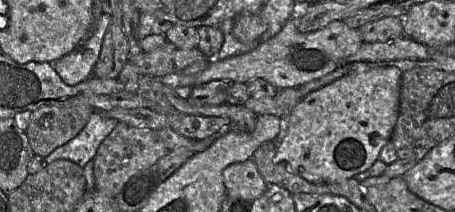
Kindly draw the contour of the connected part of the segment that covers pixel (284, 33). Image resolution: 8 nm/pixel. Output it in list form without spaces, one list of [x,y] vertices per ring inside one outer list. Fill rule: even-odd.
[[[299,16],[291,17],[278,34],[248,53],[222,60],[208,58],[209,65],[201,73],[195,75],[171,73],[162,78],[163,83],[173,88],[193,88],[213,80],[248,83],[261,78],[278,90],[298,87],[334,71],[344,59],[355,54],[363,43],[358,29],[348,27],[342,20],[332,21],[315,32],[301,33],[298,29],[300,19]]]

